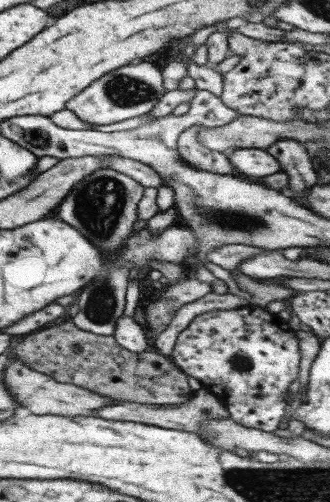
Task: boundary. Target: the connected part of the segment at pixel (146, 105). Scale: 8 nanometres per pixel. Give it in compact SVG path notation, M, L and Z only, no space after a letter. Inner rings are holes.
M141 60L104 74L66 102L66 108L88 124L116 124L147 114L165 93L161 71L152 63Z

